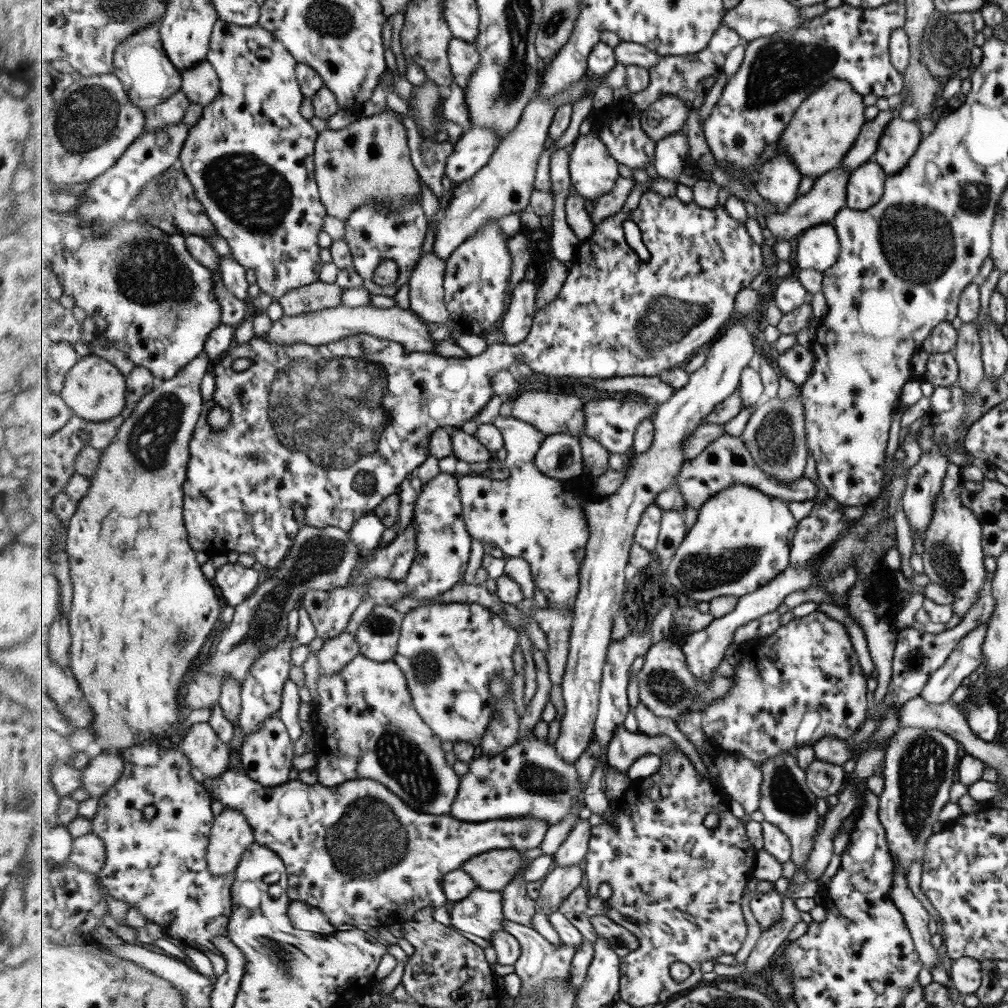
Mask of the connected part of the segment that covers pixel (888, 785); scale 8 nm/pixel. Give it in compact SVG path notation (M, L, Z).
M911 726L899 727L889 738L887 746L884 750L884 763L883 763L883 784L881 794L878 794L878 806L877 806L877 816L881 826L884 828L885 838L887 841L887 846L893 862L897 864L904 870L904 877L906 876L907 870L909 868L910 862L915 860L921 864L923 856L923 849L925 841L931 836L931 825L933 822L937 821L937 813L940 811L943 805L949 801L948 792L949 787L953 784L953 776L956 776L956 766L957 763L957 741L953 740L948 734L937 730L936 728L920 729Z

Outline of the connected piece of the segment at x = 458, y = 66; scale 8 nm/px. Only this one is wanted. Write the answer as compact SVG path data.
M457 37L450 44L450 62L455 80L465 90L471 82L471 76L477 74L477 66L481 66L481 53L477 51L476 44Z

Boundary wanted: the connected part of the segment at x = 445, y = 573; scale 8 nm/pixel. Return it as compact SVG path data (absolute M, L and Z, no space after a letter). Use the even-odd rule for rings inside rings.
M441 473L424 485L418 500L414 522L418 528L418 553L410 575L403 587L406 596L417 601L439 598L463 583L471 560L471 532L467 529L462 491L458 479L449 473Z

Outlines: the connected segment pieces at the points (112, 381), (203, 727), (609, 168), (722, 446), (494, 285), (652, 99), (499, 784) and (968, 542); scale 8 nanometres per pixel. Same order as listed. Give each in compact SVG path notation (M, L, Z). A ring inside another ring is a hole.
M88 354L73 366L67 375L61 396L77 417L89 422L103 422L119 416L126 407L127 377L112 362Z
M209 722L193 724L177 745L191 759L194 770L202 782L205 778L221 776L229 768L231 752L227 748L227 743L221 740L221 737L215 732L215 729Z
M592 129L590 133L578 135L575 139L574 147L571 149L570 172L571 181L578 195L584 196L590 204L600 196L609 194L615 190L619 175L618 160L610 153L608 146L600 139L600 136Z
M727 434L712 442L697 458L690 460L689 465L682 468L681 474L678 475L677 486L683 492L686 504L699 511L707 501L734 484L749 484L753 488L762 489L774 498L797 502L813 501L818 488L815 482L807 477L795 482L781 482L756 463L741 436Z
M488 220L471 238L447 259L444 282L446 305L451 319L459 325L462 332L481 334L487 328L503 320L509 295L509 279L512 273L513 259L506 237L496 220Z
M721 26L715 32L709 47L697 54L691 53L684 56L662 56L657 66L651 69L652 82L649 88L641 93L630 94L630 101L638 110L647 111L651 104L658 102L666 96L678 96L685 100L689 109L699 109L703 106L707 94L711 92L711 87L715 84L714 80L723 73L723 66L727 60L727 54L741 44L741 37L737 30L728 26Z
M532 730L524 741L516 742L509 750L497 756L480 755L469 765L468 771L462 776L461 787L458 792L458 799L455 800L451 816L467 822L487 822L497 819L518 819L519 817L536 816L540 819L547 819L551 825L562 823L567 815L570 815L573 808L579 808L580 816L585 816L586 805L579 801L579 795L585 791L582 780L578 773L577 764L569 764L559 756L557 744L549 744L546 741L539 741Z
M948 464L947 473L943 477L938 497L933 501L931 522L923 532L923 573L931 583L945 588L953 596L951 610L953 615L964 615L979 600L981 593L988 587L986 572L981 552L981 525L977 517L959 500L959 491L963 479L960 468L955 464Z

